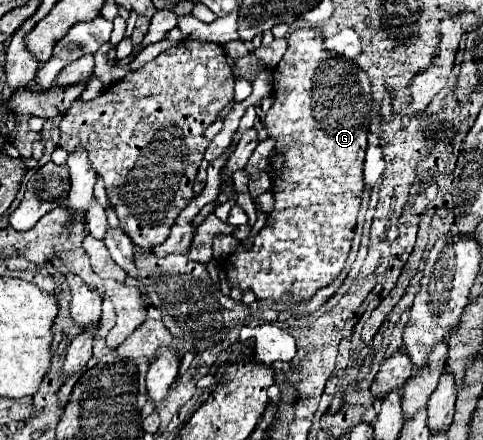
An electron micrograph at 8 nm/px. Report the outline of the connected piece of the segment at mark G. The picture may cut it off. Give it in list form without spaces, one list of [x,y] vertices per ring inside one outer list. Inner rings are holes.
[[[300,28],[294,30],[288,36],[288,50],[284,54],[284,58],[280,60],[280,64],[274,70],[274,104],[266,114],[264,126],[268,128],[270,136],[276,140],[276,152],[284,150],[284,158],[286,158],[286,166],[282,172],[276,174],[276,178],[272,180],[272,196],[276,200],[272,214],[268,216],[266,226],[258,232],[252,250],[246,250],[242,244],[236,248],[236,252],[232,256],[226,258],[226,276],[230,280],[230,284],[238,284],[244,290],[252,288],[256,298],[274,298],[274,300],[282,300],[284,296],[294,296],[298,300],[308,300],[318,288],[328,286],[332,280],[336,280],[336,276],[340,274],[348,252],[350,252],[350,244],[352,244],[352,234],[354,234],[354,226],[356,226],[356,216],[358,216],[358,208],[360,208],[360,200],[362,200],[362,192],[364,192],[364,176],[362,176],[362,164],[364,164],[364,150],[366,150],[366,134],[368,134],[368,126],[370,126],[370,104],[372,104],[372,96],[370,96],[370,80],[364,74],[362,68],[358,68],[354,62],[346,62],[342,56],[328,52],[324,48],[324,36],[318,28]]]

